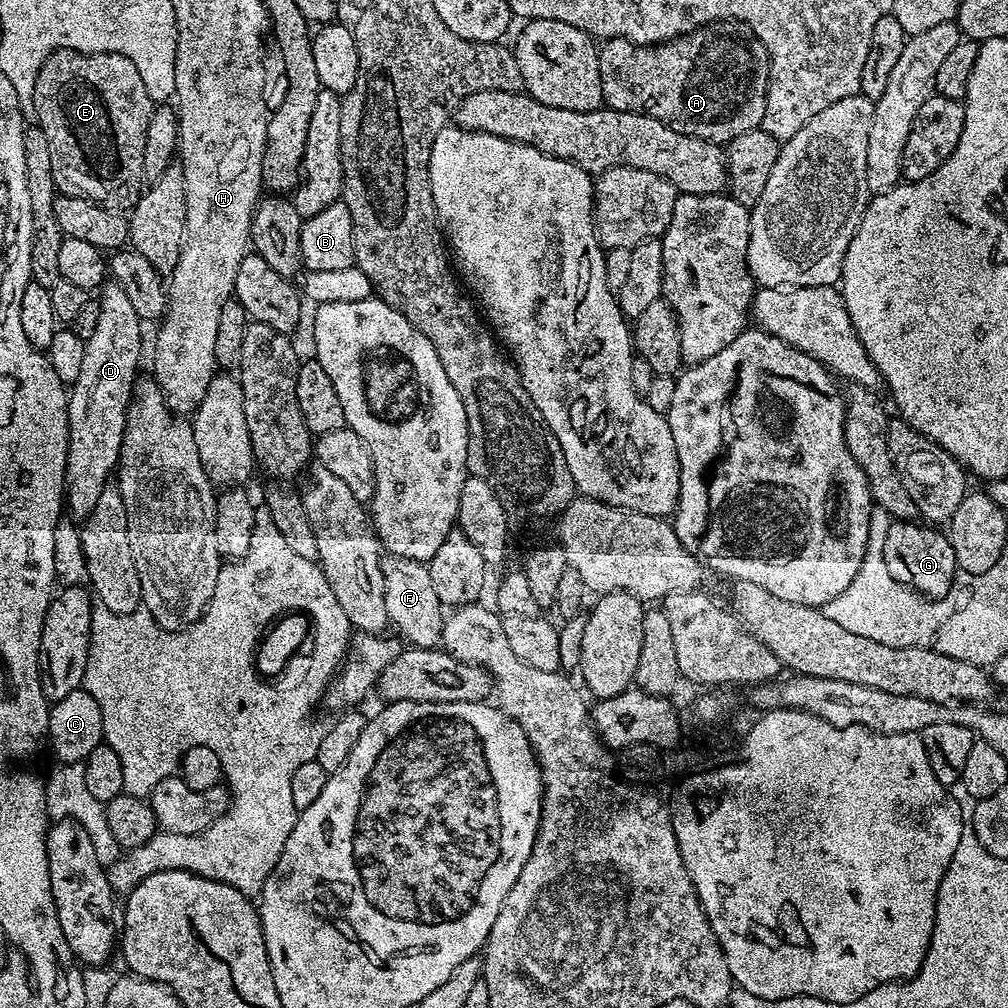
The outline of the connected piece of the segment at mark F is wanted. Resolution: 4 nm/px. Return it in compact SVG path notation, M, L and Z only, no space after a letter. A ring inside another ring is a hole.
M385 555L382 559L382 574L386 578L386 612L389 625L401 632L399 635L413 648L440 648L440 635L444 629L445 609L430 579L430 570L423 560L410 560L405 556Z

